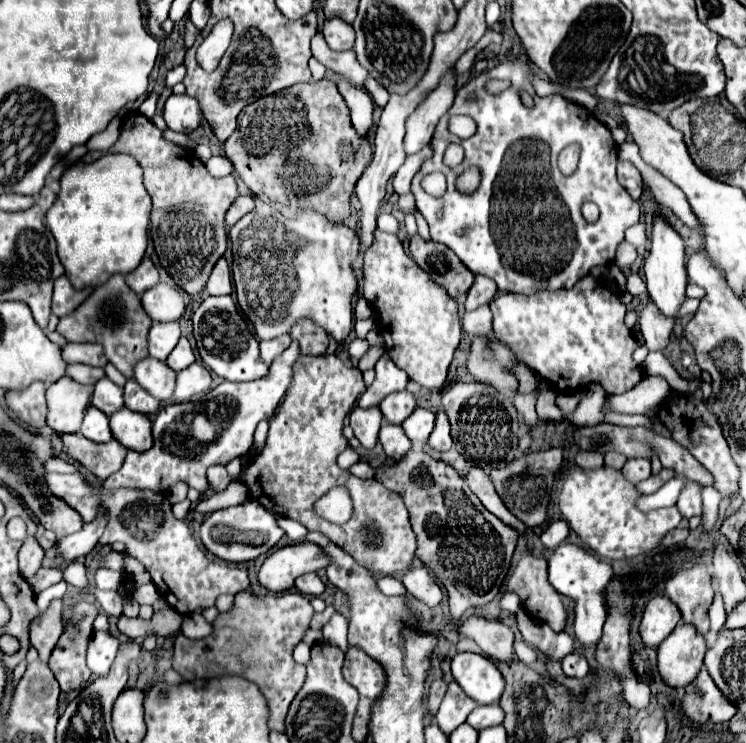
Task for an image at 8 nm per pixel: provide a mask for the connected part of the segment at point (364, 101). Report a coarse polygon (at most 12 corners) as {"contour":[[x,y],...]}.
{"contour":[[340,80],[338,90],[350,106],[354,128],[368,134],[372,128],[370,94]]}

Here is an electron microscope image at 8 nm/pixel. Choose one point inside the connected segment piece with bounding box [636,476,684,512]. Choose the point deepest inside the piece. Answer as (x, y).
(666, 496)

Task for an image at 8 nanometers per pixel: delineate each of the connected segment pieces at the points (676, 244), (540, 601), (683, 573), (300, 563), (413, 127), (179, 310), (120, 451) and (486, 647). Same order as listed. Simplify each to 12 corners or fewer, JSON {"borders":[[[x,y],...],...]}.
{"borders":[[[654,206],[648,294],[676,316],[686,298],[684,240]],[[524,556],[508,580],[524,608],[564,628],[568,614],[548,584],[544,558]],[[704,564],[680,570],[666,582],[682,620],[708,632],[714,602]],[[300,542],[264,560],[258,578],[270,592],[294,588],[298,576],[318,572],[328,558]],[[450,68],[406,120],[406,154],[422,150],[456,96]],[[160,268],[160,282],[142,294],[154,322],[184,314],[182,290]],[[62,434],[62,450],[98,480],[124,464],[126,448]],[[468,616],[458,634],[472,638],[482,652],[506,664],[514,634],[498,620]]]}

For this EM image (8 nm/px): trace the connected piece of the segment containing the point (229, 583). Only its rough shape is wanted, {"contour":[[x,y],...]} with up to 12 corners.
{"contour":[[46,488],[82,520],[110,508],[100,544],[124,542],[180,614],[250,586],[206,556],[166,494],[92,488]]}

